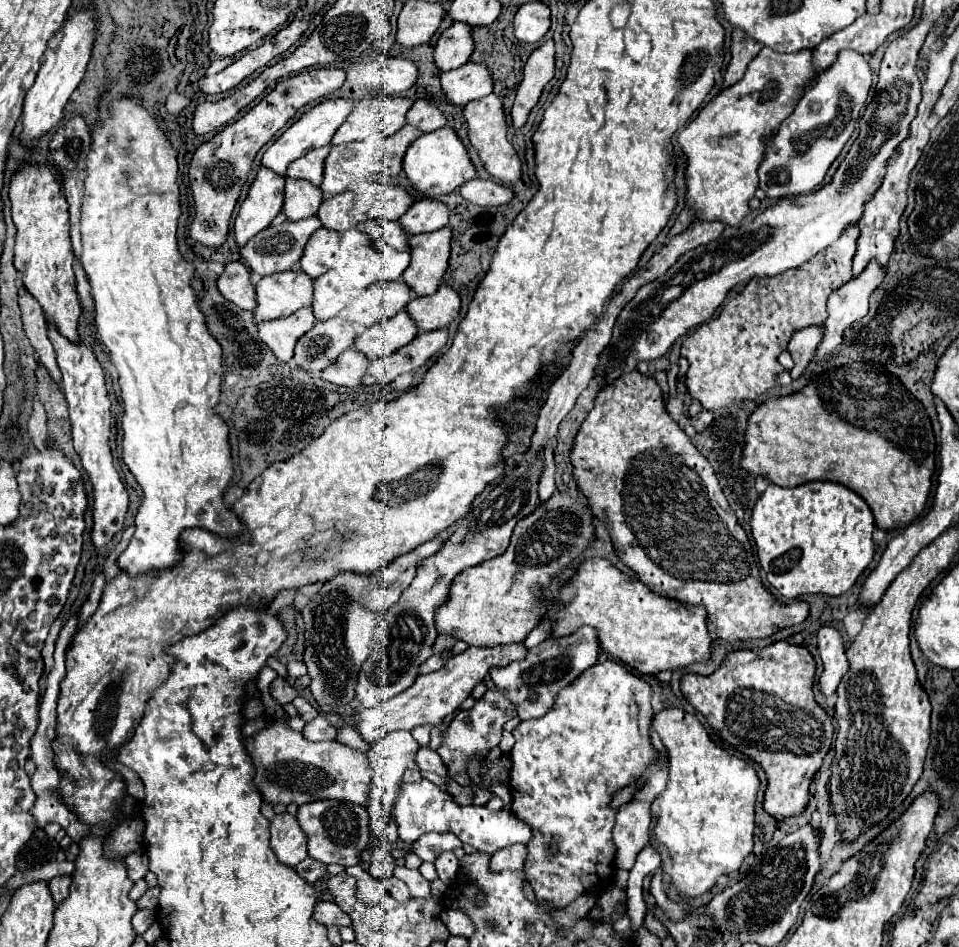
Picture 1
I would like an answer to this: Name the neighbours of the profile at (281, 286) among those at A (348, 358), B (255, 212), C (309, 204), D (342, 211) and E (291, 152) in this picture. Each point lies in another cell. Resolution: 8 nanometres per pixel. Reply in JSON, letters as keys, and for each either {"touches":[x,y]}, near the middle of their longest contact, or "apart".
{"A":"apart","B":"apart","C":"apart","D":"apart","E":"apart"}

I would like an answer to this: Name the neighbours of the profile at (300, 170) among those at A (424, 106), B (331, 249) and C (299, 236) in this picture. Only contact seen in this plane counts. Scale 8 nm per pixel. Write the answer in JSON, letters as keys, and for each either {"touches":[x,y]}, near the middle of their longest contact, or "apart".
{"A":"apart","B":"apart","C":"apart"}

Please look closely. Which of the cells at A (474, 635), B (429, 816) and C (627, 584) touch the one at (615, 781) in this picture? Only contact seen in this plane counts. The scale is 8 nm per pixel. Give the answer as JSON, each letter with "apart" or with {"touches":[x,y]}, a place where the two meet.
{"A":"apart","B":{"touches":[527,823]},"C":{"touches":[620,660]}}

